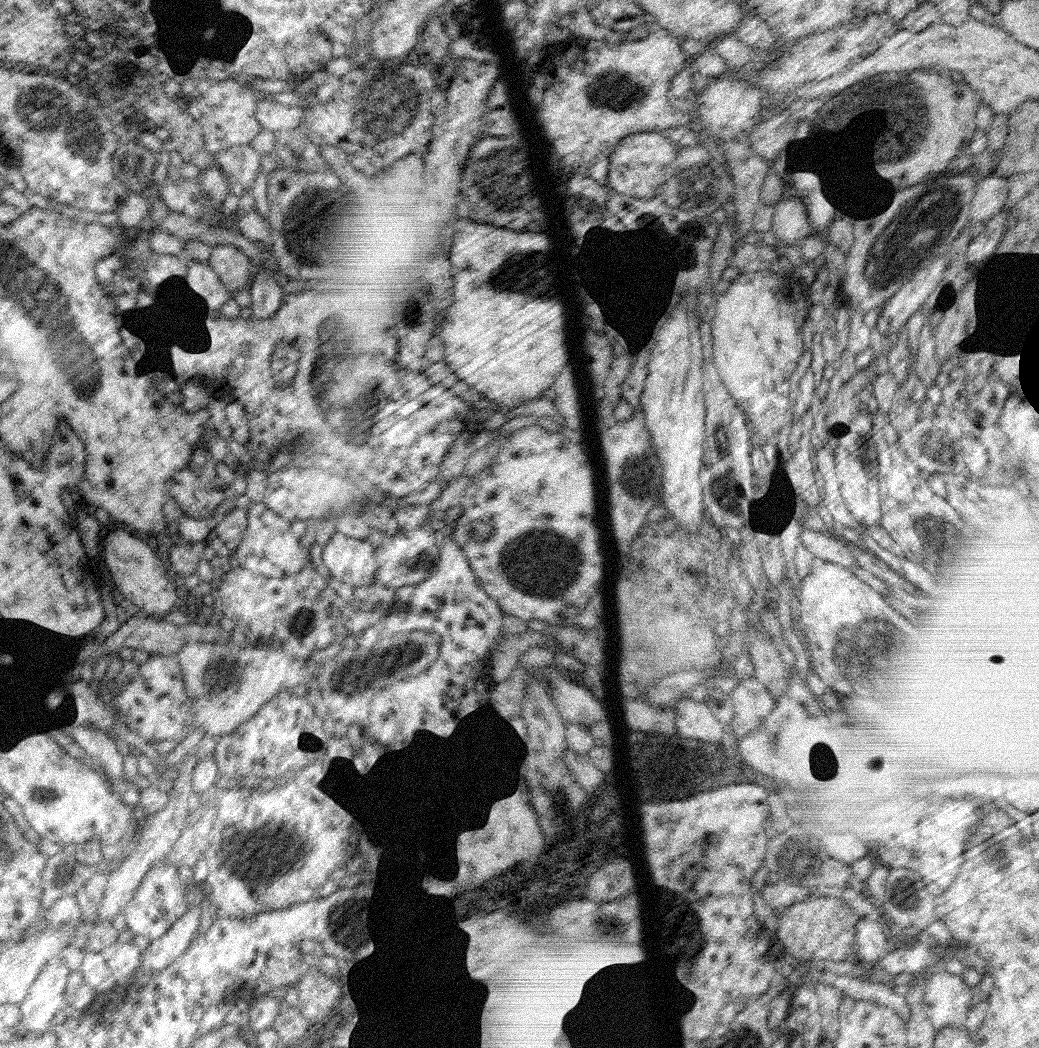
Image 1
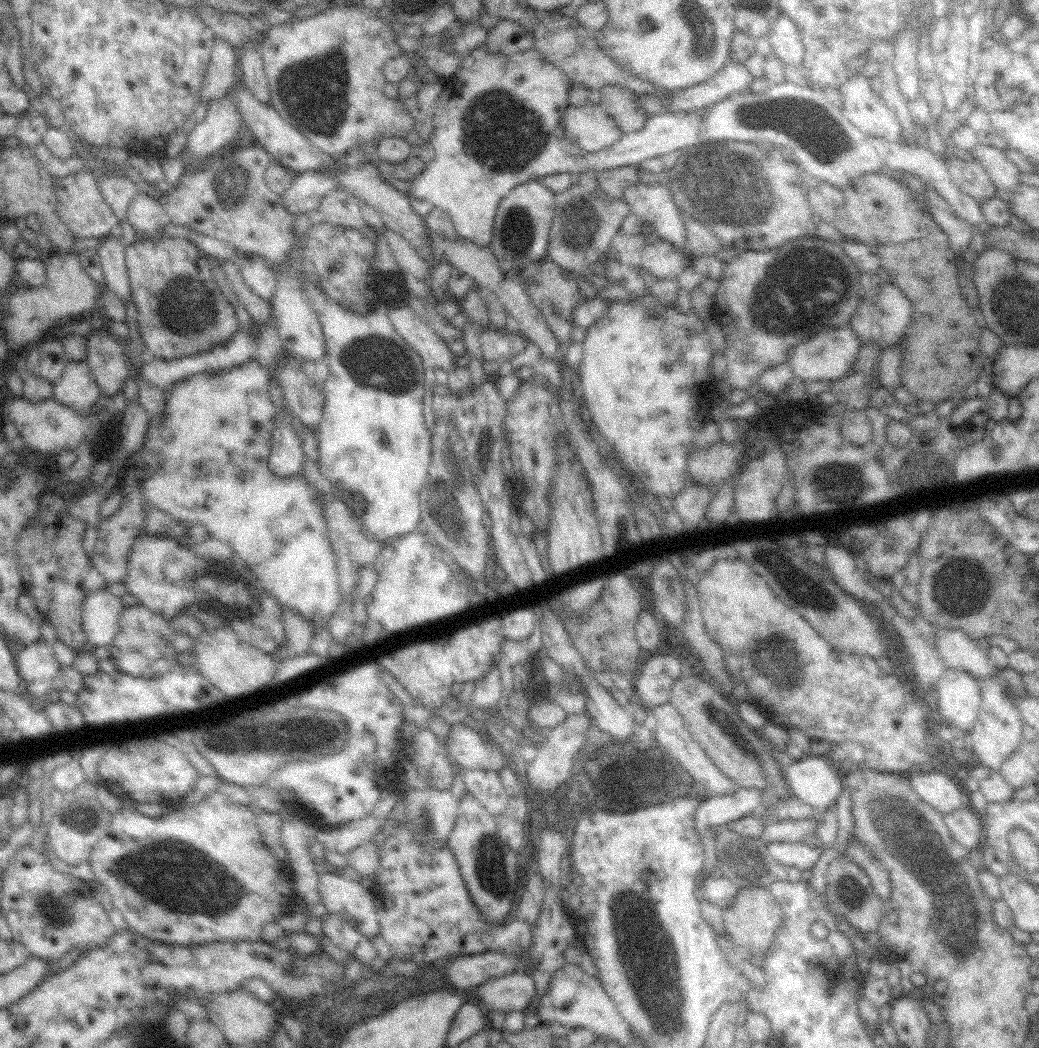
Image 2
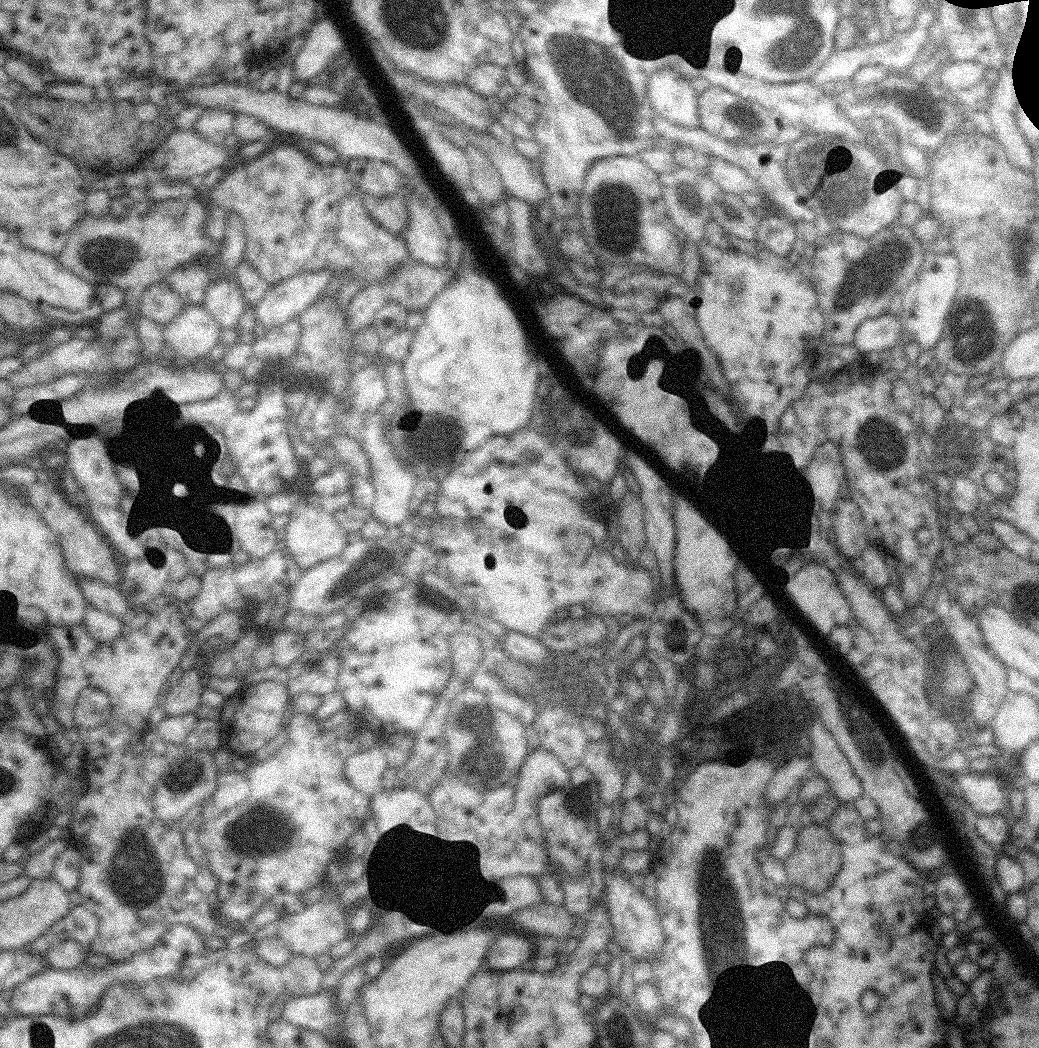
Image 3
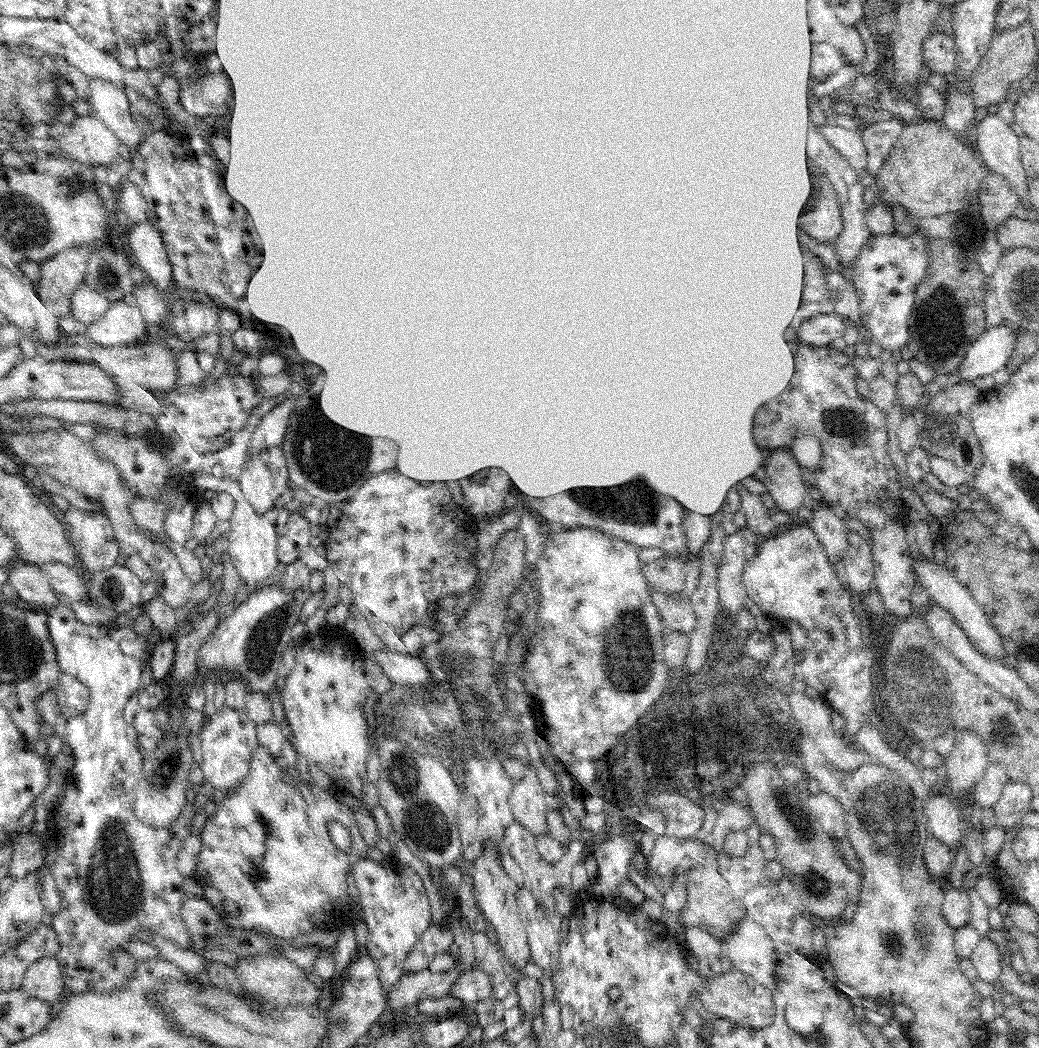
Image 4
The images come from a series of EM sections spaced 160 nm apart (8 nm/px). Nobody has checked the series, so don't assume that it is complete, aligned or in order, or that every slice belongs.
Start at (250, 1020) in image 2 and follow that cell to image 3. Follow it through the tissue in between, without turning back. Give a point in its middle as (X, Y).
(314, 929)

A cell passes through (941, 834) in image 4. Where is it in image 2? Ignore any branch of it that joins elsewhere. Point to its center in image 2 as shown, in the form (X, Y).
(942, 793)

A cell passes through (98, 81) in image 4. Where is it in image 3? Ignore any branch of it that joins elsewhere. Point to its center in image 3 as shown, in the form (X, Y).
(216, 126)

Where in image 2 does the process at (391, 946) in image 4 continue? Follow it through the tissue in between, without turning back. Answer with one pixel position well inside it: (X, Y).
(346, 898)

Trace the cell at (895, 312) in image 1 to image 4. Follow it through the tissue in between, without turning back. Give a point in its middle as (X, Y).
(819, 331)

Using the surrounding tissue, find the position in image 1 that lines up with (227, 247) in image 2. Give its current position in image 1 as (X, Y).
(369, 165)

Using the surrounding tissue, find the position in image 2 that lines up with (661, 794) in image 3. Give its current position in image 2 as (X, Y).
(566, 851)

